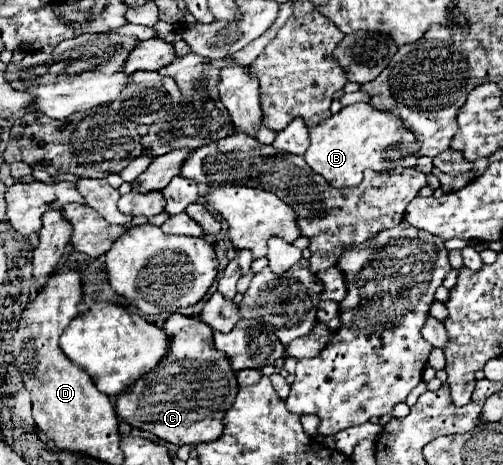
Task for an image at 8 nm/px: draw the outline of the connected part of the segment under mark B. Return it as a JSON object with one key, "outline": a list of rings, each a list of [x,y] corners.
{"outline":[[[358,102],[332,114],[316,128],[310,128],[310,148],[304,158],[308,166],[324,176],[324,180],[336,188],[358,186],[364,170],[396,172],[402,174],[408,168],[416,168],[420,144],[412,130],[408,130],[402,118],[394,112],[378,110],[368,102]]]}

